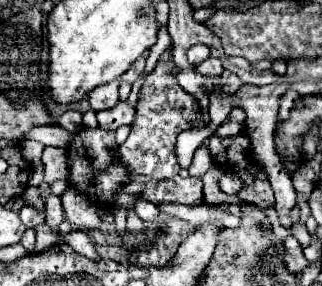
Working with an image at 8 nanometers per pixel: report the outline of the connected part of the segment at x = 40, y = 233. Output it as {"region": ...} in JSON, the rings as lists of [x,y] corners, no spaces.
{"region":[[[43,223],[43,225],[39,225],[39,229],[37,229],[37,249],[35,249],[33,253],[43,253],[45,249],[49,249],[49,247],[55,245],[55,243],[57,243],[55,233]]]}

